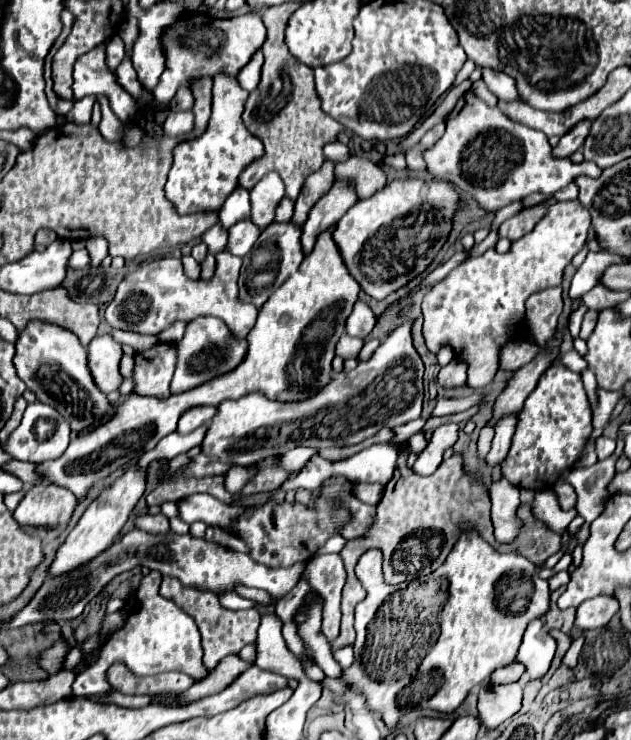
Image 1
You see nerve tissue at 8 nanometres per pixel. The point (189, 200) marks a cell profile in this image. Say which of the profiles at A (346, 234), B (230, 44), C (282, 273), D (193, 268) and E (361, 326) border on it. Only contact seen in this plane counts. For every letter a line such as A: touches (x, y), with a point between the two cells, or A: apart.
A: apart
B: touches (225, 72)
C: apart
D: apart
E: apart

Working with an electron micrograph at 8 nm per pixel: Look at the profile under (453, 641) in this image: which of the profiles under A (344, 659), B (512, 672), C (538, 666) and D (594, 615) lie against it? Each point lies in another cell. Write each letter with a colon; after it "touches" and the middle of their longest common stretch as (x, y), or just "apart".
A: touches (354, 657)
B: touches (498, 668)
C: touches (522, 634)
D: apart

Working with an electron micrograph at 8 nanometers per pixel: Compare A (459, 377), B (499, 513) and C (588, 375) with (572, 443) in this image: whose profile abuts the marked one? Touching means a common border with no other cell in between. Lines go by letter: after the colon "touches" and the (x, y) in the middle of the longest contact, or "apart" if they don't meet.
A: apart
B: touches (510, 482)
C: touches (585, 392)

